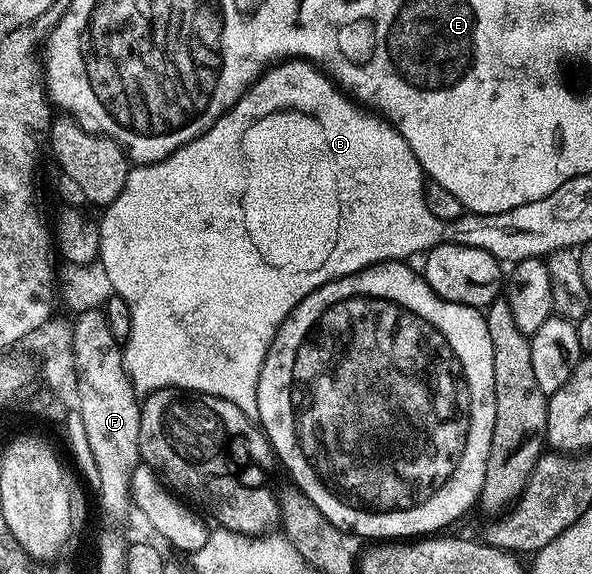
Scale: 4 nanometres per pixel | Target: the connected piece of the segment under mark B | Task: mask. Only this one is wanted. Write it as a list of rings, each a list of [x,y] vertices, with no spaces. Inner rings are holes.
[[[296,58],[272,65],[202,136],[196,136],[157,164],[130,167],[123,190],[99,216],[99,261],[111,278],[114,293],[121,296],[131,310],[131,334],[124,341],[123,355],[125,369],[129,371],[134,385],[142,389],[145,387],[145,390],[172,386],[206,392],[239,406],[249,420],[256,421],[259,414],[259,374],[263,370],[267,350],[278,326],[287,319],[291,310],[295,310],[295,306],[299,306],[299,302],[303,302],[303,298],[307,298],[307,294],[327,282],[355,274],[372,264],[413,258],[409,256],[416,252],[424,254],[436,246],[433,236],[441,236],[441,227],[435,226],[435,220],[425,220],[428,209],[424,200],[426,185],[427,177],[421,171],[421,163],[403,134],[399,134],[399,130],[388,120],[350,99],[318,65]]]

